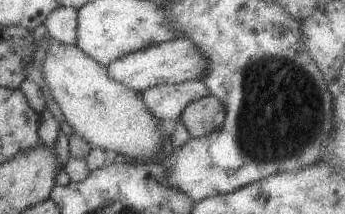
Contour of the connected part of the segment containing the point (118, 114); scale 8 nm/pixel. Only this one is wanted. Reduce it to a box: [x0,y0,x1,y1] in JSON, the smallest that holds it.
[33,40,163,162]

